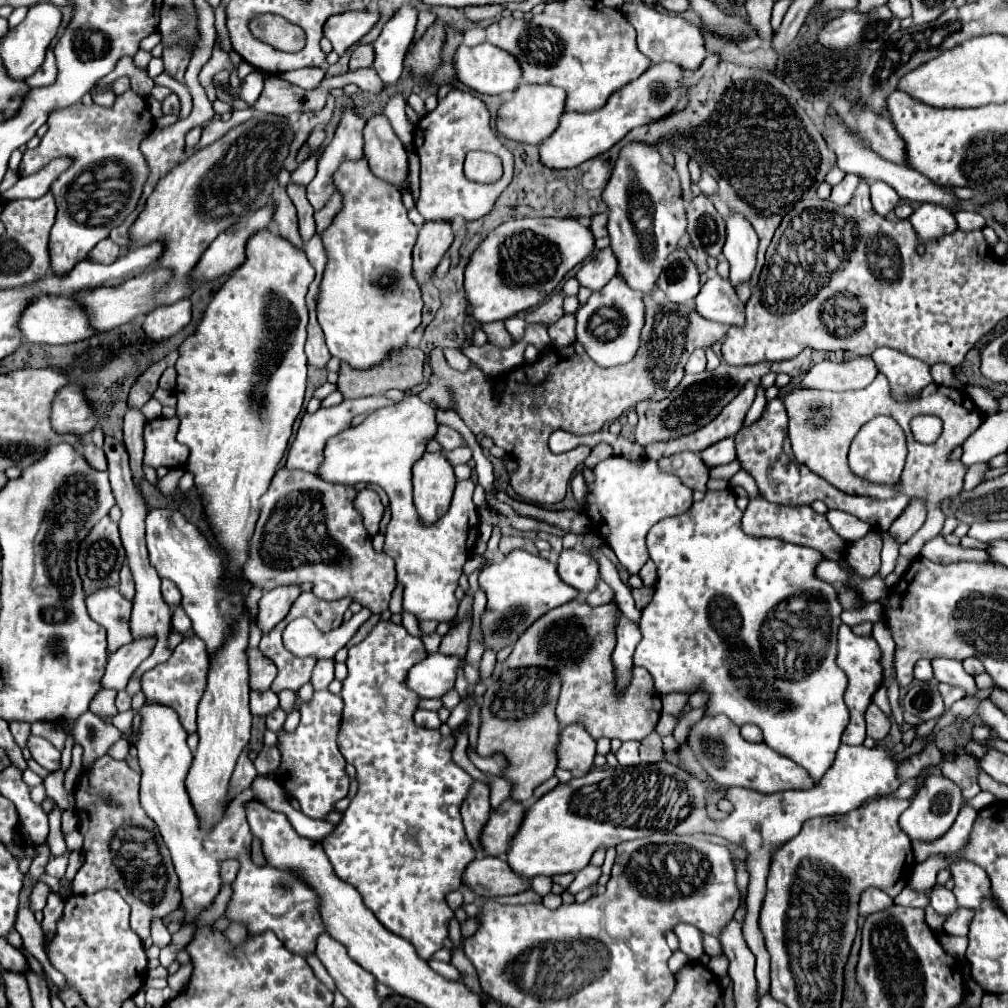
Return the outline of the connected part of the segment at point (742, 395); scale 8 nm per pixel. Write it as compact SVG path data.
M748 381L742 387L742 391L722 409L722 413L714 421L710 421L706 427L698 429L692 435L684 435L682 439L676 439L670 443L652 443L650 447L646 447L648 459L658 461L662 457L676 455L682 451L700 453L706 447L710 447L712 443L726 439L726 437L732 437L738 431L738 427L742 427L744 417L754 401L754 395L756 395L756 385L752 381Z

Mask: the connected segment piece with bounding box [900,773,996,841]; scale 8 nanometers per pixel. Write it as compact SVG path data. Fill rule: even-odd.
M928 773L928 775L924 777L922 785L918 787L916 795L912 797L910 807L902 813L902 817L900 817L900 827L910 835L910 839L934 841L934 839L938 839L940 835L944 835L944 833L952 827L954 819L958 817L960 809L962 809L966 803L968 803L970 807L974 807L974 809L986 809L986 807L990 807L994 801L996 801L996 797L994 797L992 793L984 793L984 797L982 797L982 793L980 793L980 795L976 795L974 799L964 801L964 799L962 799L962 791L960 791L960 787L958 787L956 783L952 783L952 781L950 781L948 777L944 777L942 773Z

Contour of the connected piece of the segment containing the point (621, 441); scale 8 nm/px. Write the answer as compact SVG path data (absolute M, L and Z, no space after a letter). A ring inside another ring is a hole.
M600 431L600 435L602 435L602 441L612 445L614 455L620 455L620 457L626 457L626 459L632 459L632 461L640 461L640 457L644 459L644 449L638 447L636 443L630 443L620 435L612 435L610 431Z

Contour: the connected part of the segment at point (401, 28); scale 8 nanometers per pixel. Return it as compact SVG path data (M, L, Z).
M402 7L384 25L380 37L374 41L374 69L386 84L394 84L400 79L406 49L414 37L416 29L416 9Z

